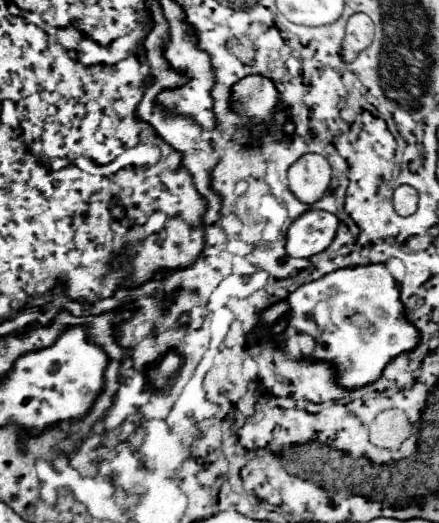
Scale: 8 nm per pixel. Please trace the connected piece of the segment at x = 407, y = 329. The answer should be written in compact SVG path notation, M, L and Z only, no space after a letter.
M380 264L358 266L356 270L330 272L324 278L300 286L286 300L290 308L284 306L282 302L282 306L274 306L274 314L276 318L280 318L280 314L292 312L294 320L300 320L302 326L308 326L308 334L316 340L316 348L312 356L332 362L336 366L340 384L344 388L358 388L358 386L366 386L368 382L374 382L394 356L398 356L404 350L412 350L420 340L418 330L406 320L406 312L398 296L400 296L398 284L392 278L392 274L386 270L386 266Z

